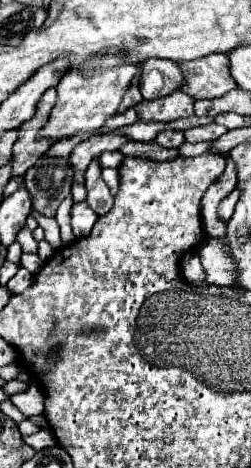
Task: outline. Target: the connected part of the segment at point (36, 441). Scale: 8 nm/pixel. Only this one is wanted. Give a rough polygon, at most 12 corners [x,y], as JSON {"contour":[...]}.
{"contour":[[50,428],[22,438],[34,450],[48,448],[56,444]]}

